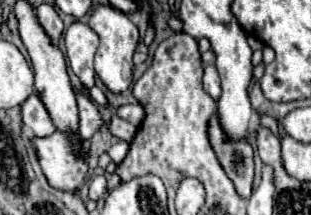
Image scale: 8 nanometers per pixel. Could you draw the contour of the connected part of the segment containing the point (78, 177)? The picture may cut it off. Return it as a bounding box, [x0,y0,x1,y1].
[32,132,88,192]

